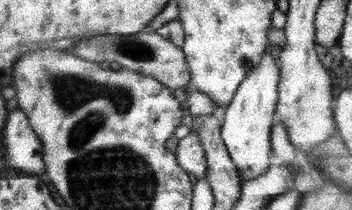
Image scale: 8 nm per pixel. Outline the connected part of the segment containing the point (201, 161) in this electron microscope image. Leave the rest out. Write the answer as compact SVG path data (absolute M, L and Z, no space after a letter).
M191 132L185 139L179 140L175 148L175 157L179 167L191 177L191 179L203 179L207 173L207 159L201 142Z

